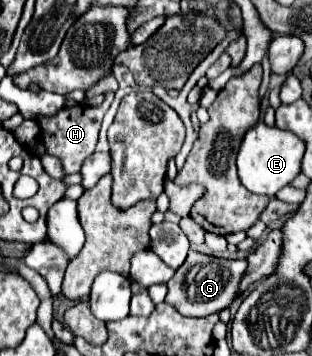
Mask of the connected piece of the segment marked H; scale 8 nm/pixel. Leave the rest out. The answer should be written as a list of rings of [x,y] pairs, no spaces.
[[[108,92],[100,106],[88,106],[88,104],[78,104],[78,106],[72,106],[72,108],[66,106],[56,116],[38,120],[40,130],[42,130],[42,134],[40,134],[42,144],[46,146],[48,154],[52,154],[52,156],[62,160],[62,166],[64,166],[66,174],[78,172],[82,162],[94,152],[94,148],[98,144],[98,132],[100,132],[102,118],[104,118],[106,110],[110,108],[112,100],[114,100],[114,92]]]

